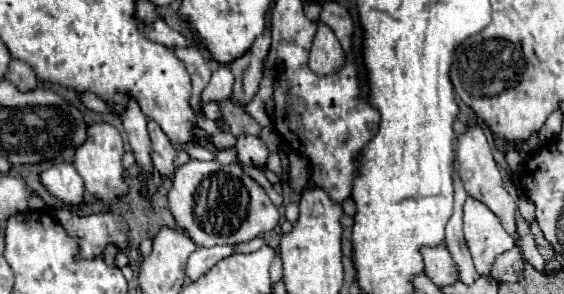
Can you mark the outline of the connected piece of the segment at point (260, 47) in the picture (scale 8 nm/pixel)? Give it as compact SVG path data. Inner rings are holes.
M265 30L265 36L259 36L253 48L231 64L231 70L235 74L233 98L237 104L245 106L255 96L259 88L259 80L263 76L263 66L265 66L269 46L271 46L271 32Z

